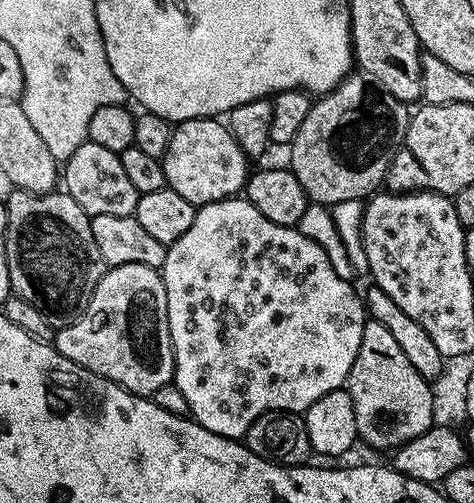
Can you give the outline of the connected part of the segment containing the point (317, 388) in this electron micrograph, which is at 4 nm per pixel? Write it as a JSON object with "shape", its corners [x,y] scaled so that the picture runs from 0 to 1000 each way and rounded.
{"shape":[[[513,392],[416,410],[409,447],[401,447],[401,455],[392,455],[392,463],[384,463],[376,479],[352,485],[342,545],[350,567],[359,670],[371,712],[367,759],[376,773],[384,773],[384,789],[392,789],[397,825],[435,853],[443,853],[443,861],[460,861],[479,873],[513,875],[527,845],[536,845],[536,837],[563,817],[646,819],[654,805],[662,805],[662,797],[671,797],[671,789],[688,789],[688,781],[719,775],[732,763],[747,710],[755,710],[755,686],[764,686],[772,602],[762,581],[757,586],[741,561],[713,551],[679,487],[667,485],[654,471],[639,469],[624,451],[578,447],[578,439],[553,431],[553,423],[544,423],[544,416],[536,416],[536,408],[527,408],[527,400]]]}

